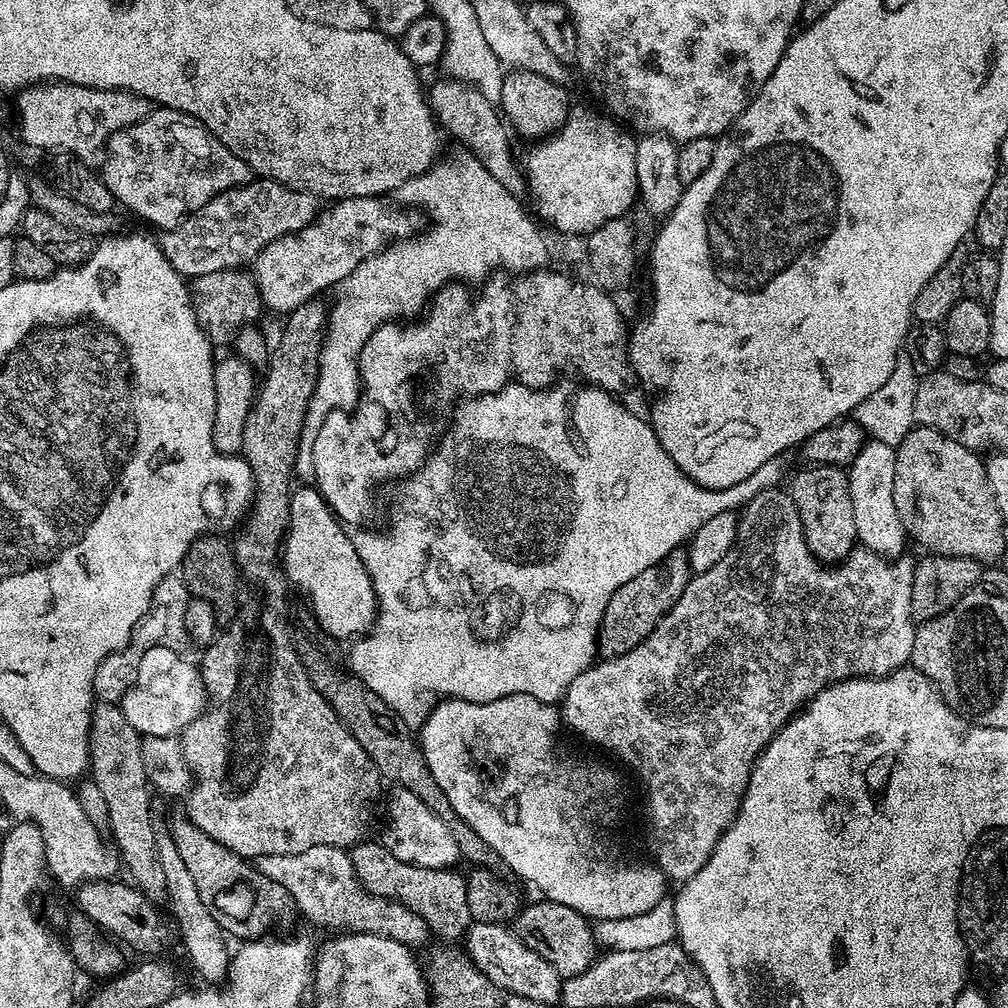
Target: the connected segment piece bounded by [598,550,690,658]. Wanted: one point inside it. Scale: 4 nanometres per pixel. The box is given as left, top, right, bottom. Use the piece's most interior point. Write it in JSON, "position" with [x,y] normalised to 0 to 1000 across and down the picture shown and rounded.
{"position":[629,605]}

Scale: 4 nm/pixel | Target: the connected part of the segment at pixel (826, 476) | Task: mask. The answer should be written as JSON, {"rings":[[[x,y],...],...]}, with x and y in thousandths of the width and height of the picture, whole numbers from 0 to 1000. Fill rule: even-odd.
{"rings":[[[820,458],[810,460],[807,464],[798,464],[787,474],[784,491],[794,511],[800,542],[807,554],[822,562],[839,556],[851,540],[847,522],[847,498],[843,498],[840,467]]]}

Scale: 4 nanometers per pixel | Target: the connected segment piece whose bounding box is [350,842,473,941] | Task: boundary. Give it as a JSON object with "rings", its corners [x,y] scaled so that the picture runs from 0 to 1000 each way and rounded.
{"rings":[[[358,835],[348,842],[353,869],[364,885],[401,897],[422,913],[426,922],[444,933],[454,934],[469,916],[466,899],[462,899],[462,872],[446,861],[420,861],[407,855],[395,855],[379,835]]]}

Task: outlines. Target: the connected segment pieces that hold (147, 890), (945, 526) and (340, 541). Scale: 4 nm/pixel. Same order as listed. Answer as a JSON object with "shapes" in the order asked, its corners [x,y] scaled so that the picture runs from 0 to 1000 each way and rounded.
{"shapes":[[[[96,697],[91,703],[91,727],[87,741],[89,757],[89,774],[101,784],[101,792],[105,792],[107,805],[107,821],[111,825],[110,836],[117,846],[118,852],[127,860],[130,876],[138,881],[148,893],[155,895],[165,883],[165,867],[161,864],[161,855],[157,855],[156,818],[151,818],[151,794],[147,791],[149,779],[145,772],[145,764],[141,760],[141,731],[129,716],[125,716],[125,708],[118,698]]],[[[912,423],[905,424],[893,439],[888,443],[889,457],[887,458],[887,502],[891,502],[891,510],[897,519],[898,529],[909,531],[909,536],[915,543],[921,544],[922,549],[930,552],[957,552],[963,556],[973,558],[988,558],[988,555],[996,548],[996,524],[998,518],[992,513],[990,506],[990,498],[986,498],[986,490],[982,478],[978,474],[978,466],[976,465],[976,456],[973,455],[965,445],[954,442],[950,438],[946,438],[946,435],[942,435],[938,431],[935,431],[929,425],[915,425]]],[[[310,482],[298,483],[302,484],[295,483],[288,493],[288,519],[280,537],[280,570],[289,582],[291,579],[306,594],[314,617],[331,634],[348,636],[362,630],[373,618],[373,590],[369,574],[367,569],[363,569],[363,562],[359,562],[359,554],[355,554],[355,546],[351,546],[348,531],[329,509],[319,490]]]]}

